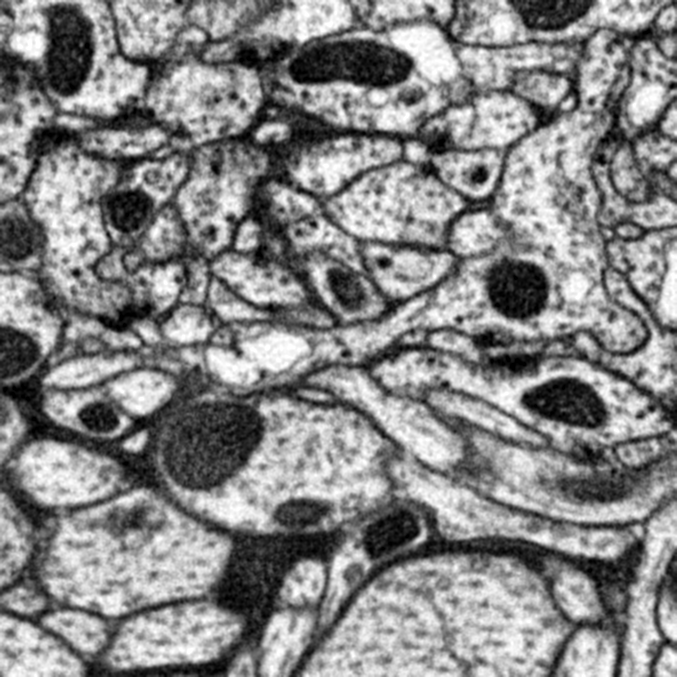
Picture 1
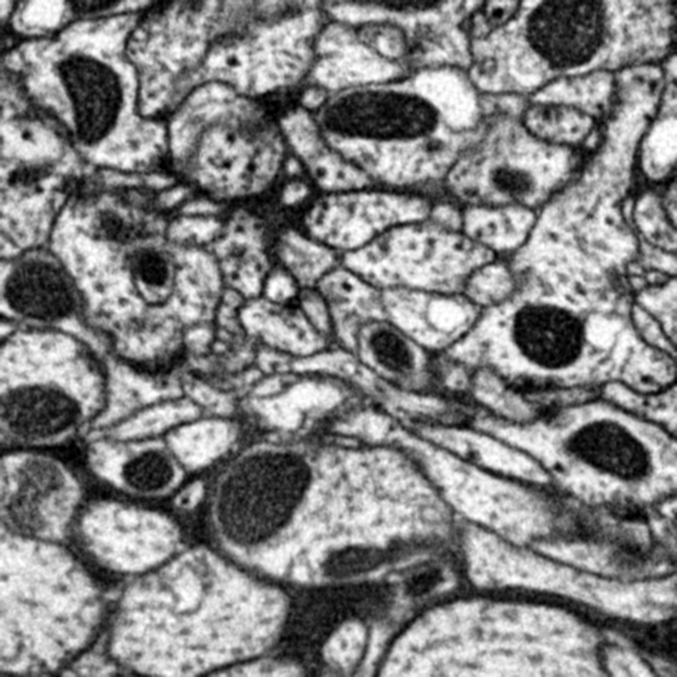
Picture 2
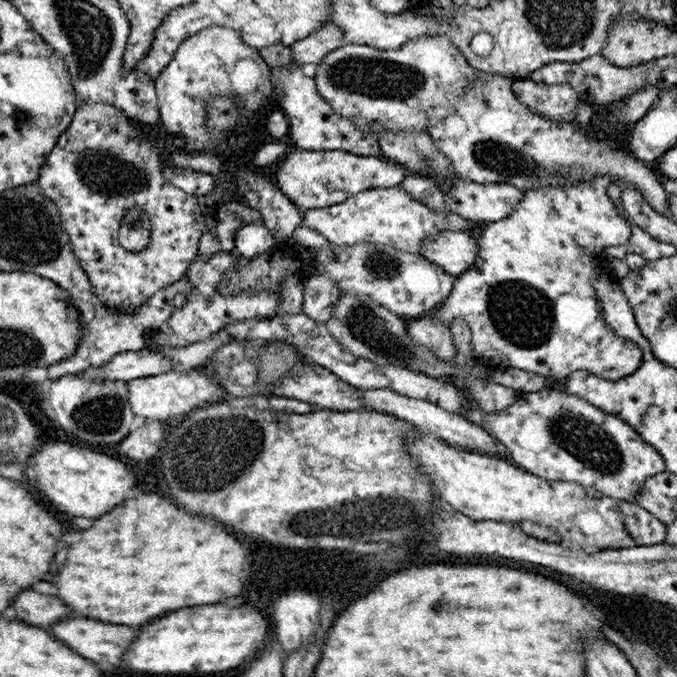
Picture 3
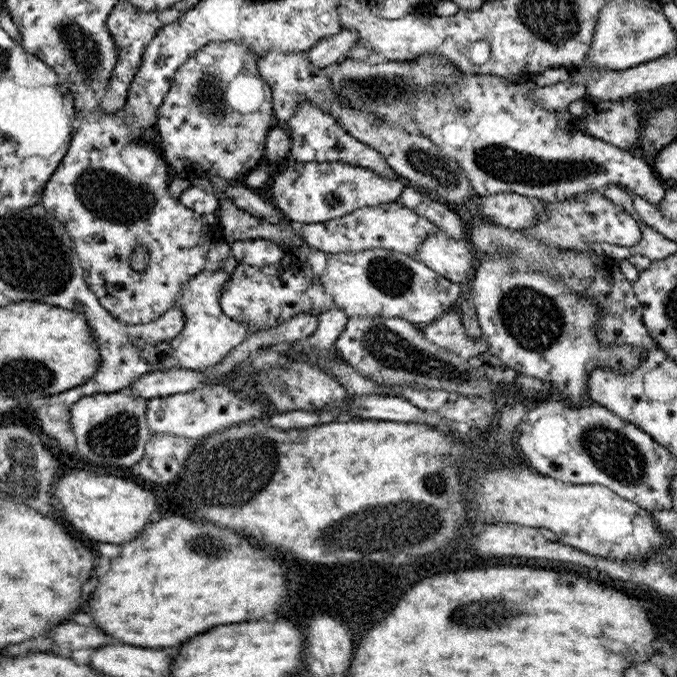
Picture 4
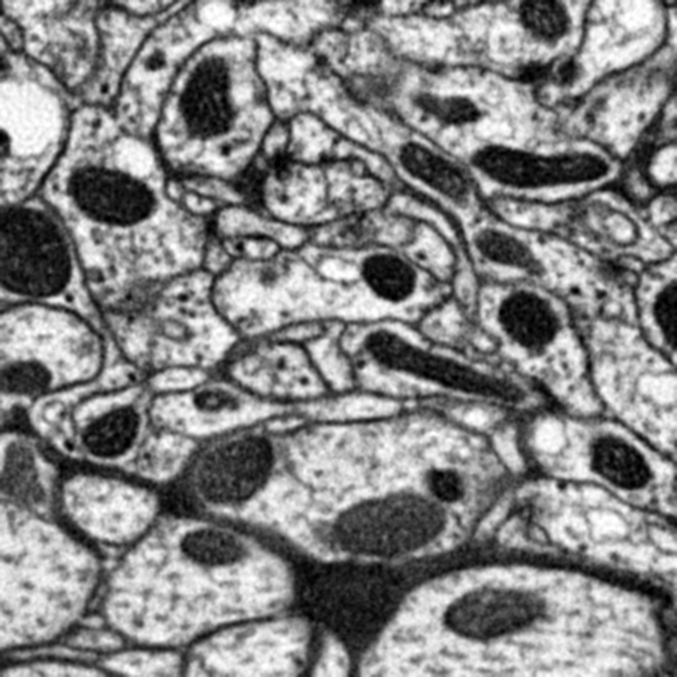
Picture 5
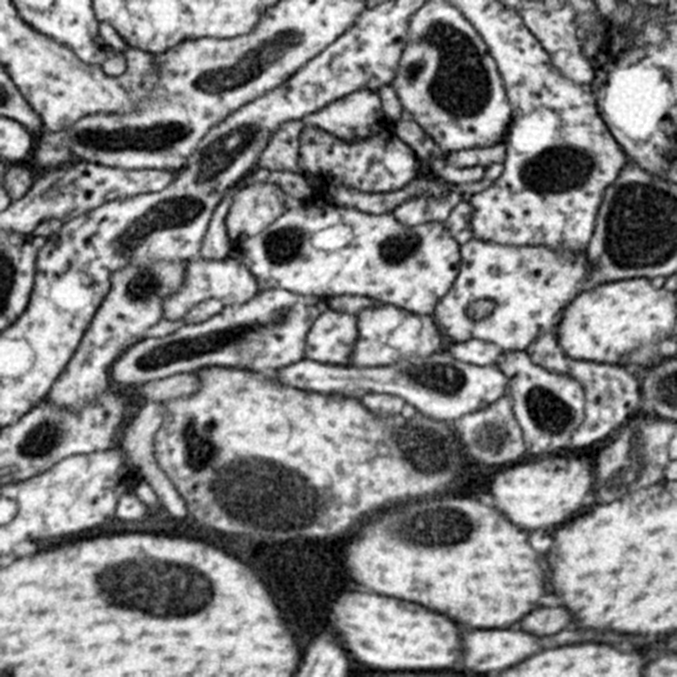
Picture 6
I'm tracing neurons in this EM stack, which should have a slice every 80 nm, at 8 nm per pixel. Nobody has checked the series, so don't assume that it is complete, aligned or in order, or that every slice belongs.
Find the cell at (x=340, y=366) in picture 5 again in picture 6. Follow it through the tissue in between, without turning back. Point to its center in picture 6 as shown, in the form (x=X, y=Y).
(x=332, y=337)

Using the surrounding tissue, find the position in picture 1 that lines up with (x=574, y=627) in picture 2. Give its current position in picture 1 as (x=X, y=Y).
(x=538, y=569)

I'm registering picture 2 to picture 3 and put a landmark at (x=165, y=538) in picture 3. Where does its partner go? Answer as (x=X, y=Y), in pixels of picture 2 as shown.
(x=218, y=592)

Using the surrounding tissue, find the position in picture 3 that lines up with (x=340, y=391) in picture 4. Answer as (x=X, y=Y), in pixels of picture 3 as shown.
(x=324, y=378)

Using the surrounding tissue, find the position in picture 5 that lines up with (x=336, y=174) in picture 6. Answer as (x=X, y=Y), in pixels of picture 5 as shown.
(x=332, y=204)

